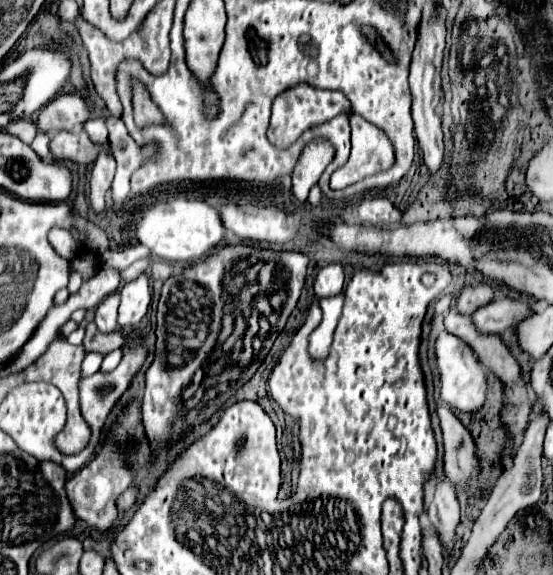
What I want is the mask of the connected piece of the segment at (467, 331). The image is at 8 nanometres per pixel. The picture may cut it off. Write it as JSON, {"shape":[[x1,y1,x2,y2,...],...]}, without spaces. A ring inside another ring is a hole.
{"shape":[[456,307,450,309,450,313,448,313,446,319,444,319,444,325,446,325,446,329,448,329,450,333,454,333,454,335,460,337,462,341,466,341,466,343,474,349,474,353,478,355,480,363,482,363,490,373,494,373,494,375,500,379,500,383,504,385,504,405,502,405,502,411,500,411,500,419,502,419,504,427,508,429,508,439,506,439,506,447,504,447,504,453,502,453,504,471,506,471,506,467,510,467,510,461,514,459,514,447,520,443,520,439,522,439,522,435,524,435,524,431,526,431,526,427,528,427,528,423,530,423,532,407,534,407,532,401,530,401,528,395,526,395,526,381,524,381,524,377,522,377,522,373,520,373,520,363,518,363,516,357,510,353,510,349,506,347,506,343,502,341,500,335,480,333,480,331,476,329,474,321,472,321,470,317,458,313]]}

